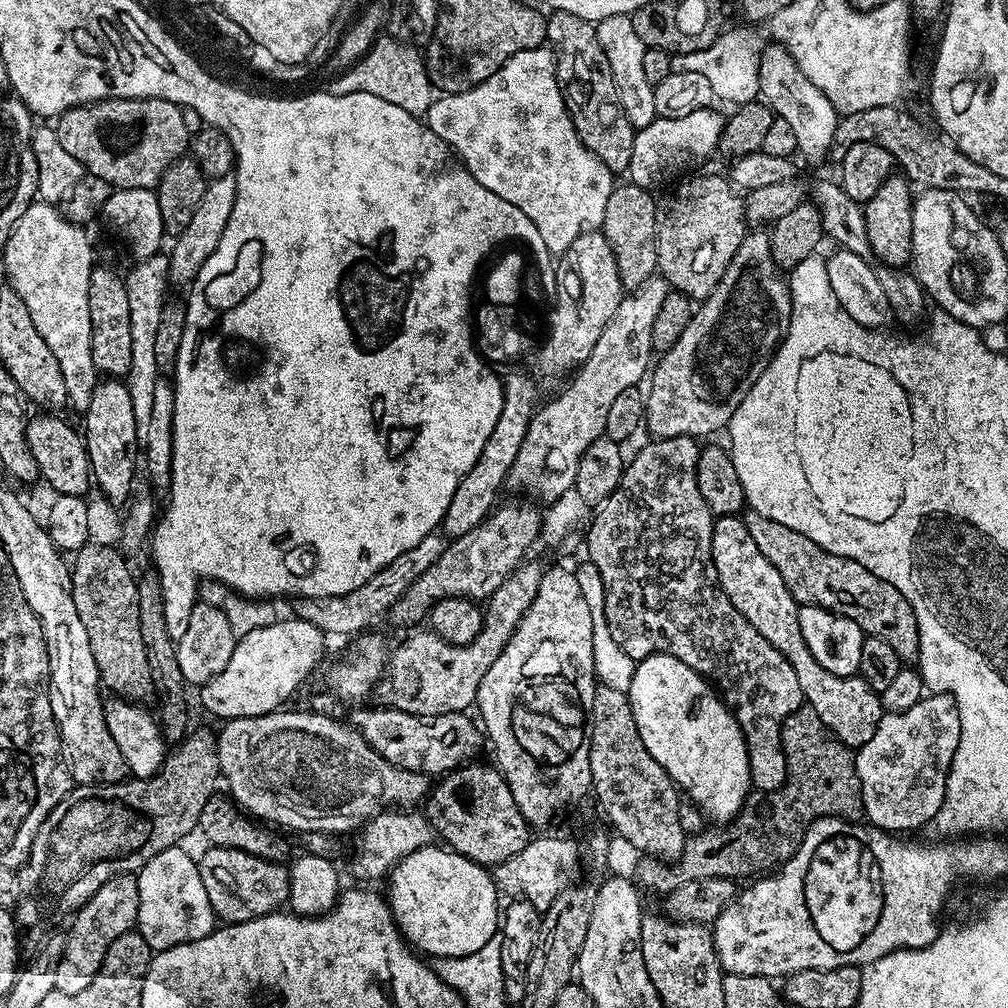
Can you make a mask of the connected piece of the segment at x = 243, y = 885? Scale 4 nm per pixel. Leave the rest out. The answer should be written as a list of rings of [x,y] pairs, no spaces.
[[[215,846],[205,847],[205,852],[198,856],[198,863],[200,866],[200,873],[202,874],[202,884],[206,886],[206,892],[210,898],[210,904],[217,917],[221,921],[227,922],[228,924],[241,924],[247,920],[253,920],[255,916],[269,916],[271,912],[283,909],[288,902],[288,869],[283,863],[273,862],[271,860],[263,860],[258,858],[254,854],[246,854],[242,850],[234,850],[233,848],[218,848]]]

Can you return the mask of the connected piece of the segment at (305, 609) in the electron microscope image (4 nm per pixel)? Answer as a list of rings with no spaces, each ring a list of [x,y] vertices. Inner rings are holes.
[[[433,534],[422,538],[414,550],[406,550],[406,554],[398,554],[394,562],[390,562],[370,582],[358,586],[358,590],[350,590],[345,596],[335,596],[329,600],[305,600],[299,599],[295,604],[293,615],[300,620],[308,621],[318,626],[321,632],[332,636],[355,637],[365,630],[371,629],[371,624],[385,614],[404,594],[409,590],[417,578],[424,574],[434,562],[438,562],[446,547],[446,540],[443,535]],[[356,632],[356,633],[355,633]],[[332,635],[332,636],[331,636]]]

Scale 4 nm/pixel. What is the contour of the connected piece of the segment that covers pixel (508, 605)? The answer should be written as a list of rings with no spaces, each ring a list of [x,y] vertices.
[[[523,563],[509,574],[500,589],[486,600],[484,625],[469,644],[451,644],[437,632],[413,631],[387,658],[387,667],[377,681],[374,696],[385,708],[397,708],[411,716],[441,716],[455,712],[467,713],[476,703],[478,686],[486,678],[486,670],[494,666],[494,658],[502,654],[506,642],[520,625],[520,620],[530,610],[538,594],[542,568],[536,564]]]

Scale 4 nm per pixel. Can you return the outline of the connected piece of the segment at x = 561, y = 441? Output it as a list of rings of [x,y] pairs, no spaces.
[[[653,278],[640,289],[625,295],[614,318],[610,318],[602,334],[595,337],[590,355],[575,373],[577,376],[573,378],[572,385],[557,400],[550,401],[545,408],[544,405],[539,407],[533,415],[522,450],[518,450],[514,466],[510,466],[506,481],[509,489],[512,487],[516,494],[529,492],[529,497],[544,500],[543,503],[549,506],[566,490],[576,487],[578,462],[590,442],[604,435],[606,416],[610,414],[615,398],[625,390],[637,387],[653,363],[654,320],[658,318],[658,310],[662,310],[662,302],[669,291],[667,280]]]

